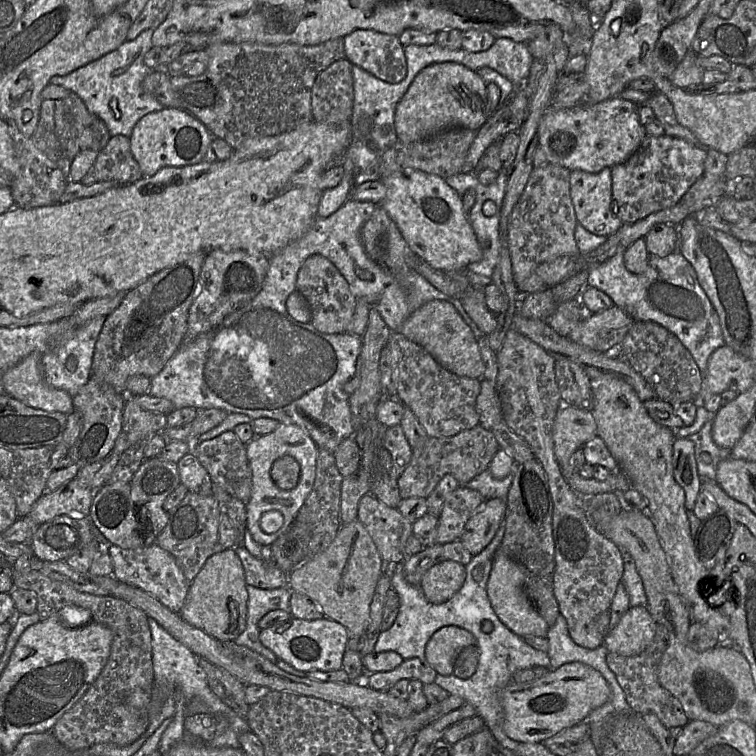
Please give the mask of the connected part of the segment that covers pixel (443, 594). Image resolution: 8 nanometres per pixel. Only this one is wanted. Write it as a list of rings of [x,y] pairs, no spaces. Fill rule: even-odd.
[[[451,560],[429,568],[422,576],[419,588],[432,604],[442,604],[454,596],[466,578],[465,566]]]

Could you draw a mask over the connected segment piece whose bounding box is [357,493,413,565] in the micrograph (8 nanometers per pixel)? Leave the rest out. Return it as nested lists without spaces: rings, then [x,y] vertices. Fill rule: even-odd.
[[[369,493],[359,501],[357,520],[370,534],[386,565],[395,565],[406,559],[404,546],[413,534],[413,528],[397,508],[387,506]]]

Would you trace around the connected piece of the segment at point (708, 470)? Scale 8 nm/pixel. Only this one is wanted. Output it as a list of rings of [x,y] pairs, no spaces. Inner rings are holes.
[[[712,420],[707,421],[695,434],[688,436],[695,444],[695,458],[698,474],[703,480],[716,481],[718,464],[729,458],[731,450],[718,447],[712,438]]]

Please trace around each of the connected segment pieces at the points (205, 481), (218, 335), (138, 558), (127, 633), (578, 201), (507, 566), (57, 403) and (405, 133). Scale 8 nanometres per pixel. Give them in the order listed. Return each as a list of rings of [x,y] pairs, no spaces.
[[[192,451],[177,462],[177,467],[180,481],[188,491],[204,496],[214,495],[210,475]]]
[[[349,198],[338,210],[327,217],[317,218],[312,227],[298,240],[288,244],[282,250],[270,256],[269,268],[266,273],[263,285],[259,293],[247,304],[242,307],[234,310],[229,313],[221,322],[221,324],[209,331],[207,333],[197,336],[191,341],[184,342],[174,356],[168,361],[163,370],[155,375],[151,379],[151,386],[149,389],[149,394],[155,397],[166,398],[170,400],[175,409],[180,409],[184,407],[191,407],[195,409],[207,409],[207,408],[219,408],[229,413],[240,413],[245,414],[252,418],[253,420],[259,418],[271,418],[278,421],[280,424],[291,424],[301,427],[307,432],[307,434],[313,439],[316,443],[318,449],[325,449],[332,453],[335,452],[340,443],[351,436],[356,432],[356,428],[353,423],[353,417],[350,409],[350,395],[348,395],[344,390],[344,384],[354,376],[356,371],[356,362],[358,356],[361,353],[362,349],[362,336],[355,336],[349,333],[339,333],[339,334],[326,334],[318,331],[310,323],[301,323],[294,320],[286,309],[286,300],[287,297],[296,291],[296,280],[297,274],[303,265],[304,261],[311,255],[322,255],[328,260],[330,260],[336,268],[341,272],[344,278],[347,280],[350,292],[356,299],[362,299],[366,301],[371,307],[376,307],[382,319],[388,326],[388,328],[393,332],[398,332],[404,320],[420,306],[429,302],[431,300],[444,300],[452,304],[459,314],[462,316],[467,325],[471,328],[476,339],[479,339],[484,333],[478,328],[476,323],[471,319],[468,313],[465,311],[462,298],[450,297],[447,294],[443,293],[435,286],[433,286],[427,279],[419,275],[415,270],[412,270],[413,274],[413,285],[411,290],[404,290],[398,281],[395,279],[394,275],[389,271],[378,265],[374,262],[365,252],[363,244],[361,242],[360,230],[363,224],[370,218],[372,215],[376,204],[369,201],[357,201],[352,198]]]
[[[157,543],[136,549],[124,549],[117,545],[106,544],[103,547],[113,562],[113,577],[118,581],[137,587],[153,597],[172,612],[178,613],[184,606],[190,588],[174,557]]]
[[[34,569],[27,573],[13,570],[12,578],[14,588],[35,592],[36,612],[40,621],[62,615],[62,620],[71,627],[94,621],[108,627],[112,632],[111,651],[103,670],[51,730],[57,740],[69,751],[102,743],[126,746],[137,740],[149,725],[148,705],[153,694],[152,644],[147,615],[122,599],[80,592]]]
[[[611,168],[590,173],[570,171],[570,196],[579,222],[586,230],[610,236],[624,224],[611,210]]]
[[[497,548],[487,582],[487,594],[491,606],[502,623],[520,637],[546,637],[549,626],[525,592],[526,570],[517,561]]]
[[[32,353],[8,369],[2,383],[5,393],[33,408],[48,412],[74,412],[73,396],[50,385],[43,375],[41,355]]]
[[[456,62],[433,63],[419,71],[396,105],[394,115],[398,141],[423,140],[449,128],[479,129],[490,115],[487,84],[482,77]]]

